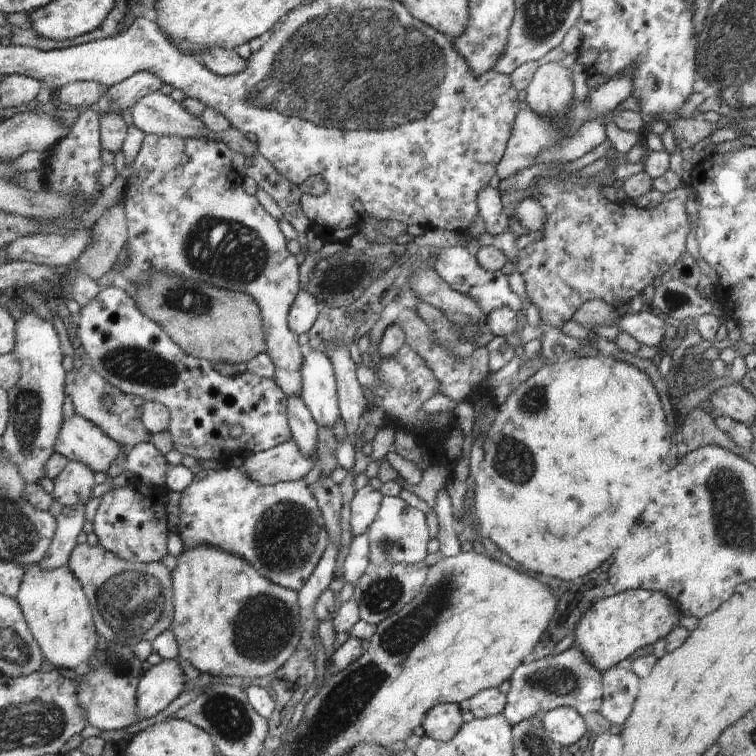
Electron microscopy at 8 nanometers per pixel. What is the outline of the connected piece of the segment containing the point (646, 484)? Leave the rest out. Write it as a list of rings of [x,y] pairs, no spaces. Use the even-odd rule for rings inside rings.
[[[590,352],[588,357],[572,357],[557,363],[546,362],[538,371],[523,382],[515,392],[510,393],[507,400],[497,406],[497,413],[483,444],[484,460],[479,464],[479,472],[472,480],[476,483],[474,502],[480,522],[481,538],[490,538],[512,560],[522,564],[528,570],[554,576],[560,580],[576,580],[580,576],[590,574],[598,566],[607,562],[625,542],[638,518],[645,511],[651,496],[659,486],[659,478],[666,472],[664,463],[671,444],[671,427],[666,423],[666,415],[662,410],[662,402],[656,389],[645,372],[625,361]],[[538,544],[556,544],[560,550],[552,550],[552,554],[538,558]]]

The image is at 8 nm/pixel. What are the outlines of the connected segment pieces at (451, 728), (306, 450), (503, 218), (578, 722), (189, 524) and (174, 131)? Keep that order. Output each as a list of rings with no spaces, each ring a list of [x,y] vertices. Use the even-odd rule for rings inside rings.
[[[458,703],[433,706],[421,720],[425,734],[440,742],[449,741],[462,723],[462,710]]]
[[[288,397],[287,417],[291,439],[298,445],[304,456],[317,452],[319,426],[300,397]]]
[[[495,187],[482,188],[477,194],[477,209],[485,224],[485,231],[497,235],[508,230],[509,218],[502,209],[501,193]]]
[[[570,707],[548,711],[543,716],[542,724],[554,742],[566,747],[578,742],[588,729],[582,715]]]
[[[228,464],[217,471],[202,469],[180,496],[178,533],[186,551],[198,545],[221,548],[242,557],[270,582],[296,592],[306,584],[329,545],[322,511],[303,479],[260,485],[251,481],[243,468]]]
[[[160,91],[142,97],[130,111],[133,124],[146,135],[206,138],[207,128],[202,119],[188,113],[181,103]]]

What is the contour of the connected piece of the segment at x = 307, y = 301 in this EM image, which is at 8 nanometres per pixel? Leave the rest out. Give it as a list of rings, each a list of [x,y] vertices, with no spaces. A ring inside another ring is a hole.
[[[304,290],[296,295],[288,314],[288,326],[297,335],[308,332],[319,315],[320,304]]]

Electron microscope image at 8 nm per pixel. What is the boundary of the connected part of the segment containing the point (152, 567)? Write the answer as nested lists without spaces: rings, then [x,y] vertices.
[[[82,543],[74,547],[67,565],[89,600],[97,634],[110,644],[152,642],[161,632],[171,628],[173,584],[171,572],[164,563],[131,563],[99,544],[91,547]]]

